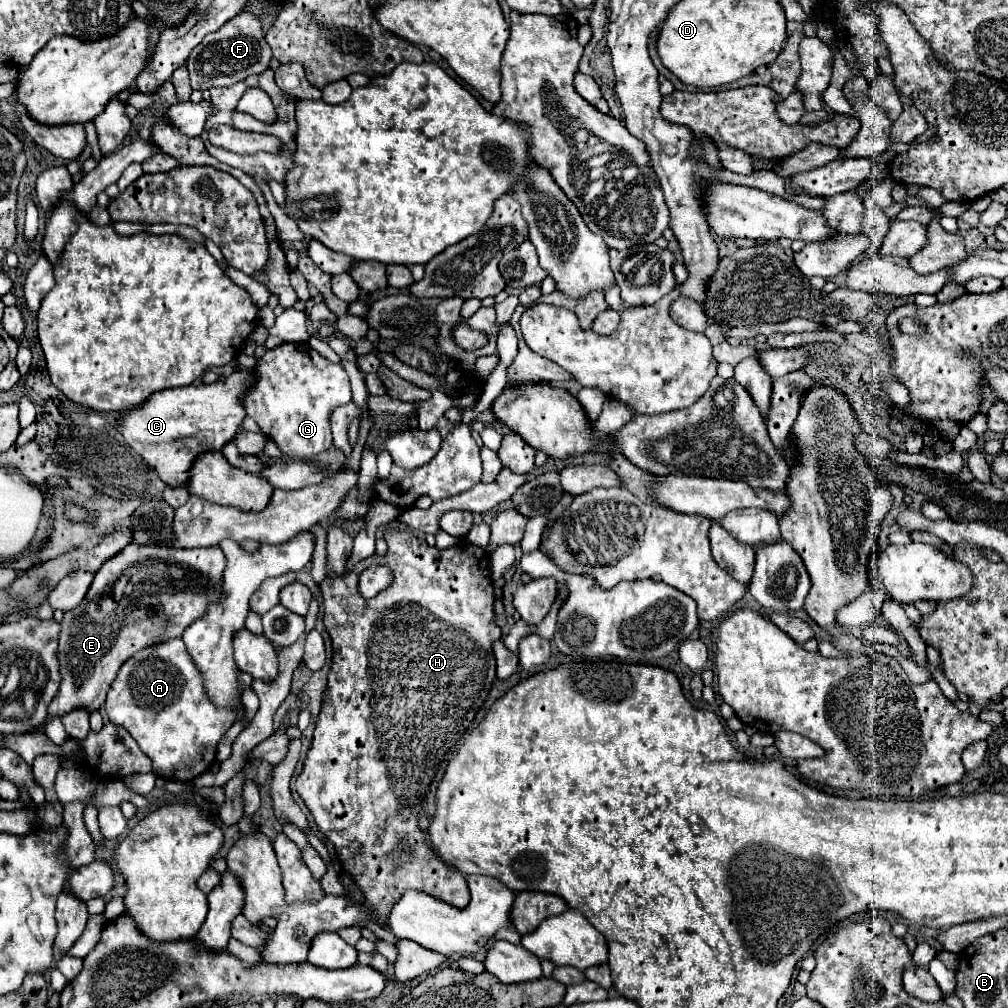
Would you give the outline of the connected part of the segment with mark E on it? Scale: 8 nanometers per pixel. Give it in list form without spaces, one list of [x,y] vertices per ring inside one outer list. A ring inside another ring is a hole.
[[[128,544],[122,552],[112,556],[102,564],[96,572],[94,582],[84,596],[84,600],[64,614],[62,630],[60,630],[60,672],[62,684],[58,696],[48,706],[48,718],[62,718],[72,710],[100,710],[106,694],[110,690],[112,680],[116,678],[120,666],[134,656],[138,650],[152,646],[156,642],[164,642],[170,638],[182,636],[186,626],[190,626],[196,618],[200,618],[208,604],[216,602],[222,592],[222,572],[226,566],[226,558],[218,546],[212,548],[190,548],[190,550],[176,550],[164,546],[138,546]],[[148,606],[158,612],[158,616],[146,618]]]

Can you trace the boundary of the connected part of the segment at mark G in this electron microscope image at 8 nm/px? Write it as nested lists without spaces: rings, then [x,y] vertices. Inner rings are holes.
[[[308,342],[280,344],[258,358],[250,388],[244,390],[246,414],[260,430],[278,444],[282,454],[296,460],[310,460],[328,450],[332,440],[330,416],[336,406],[352,400],[352,388],[342,364],[326,362]]]

